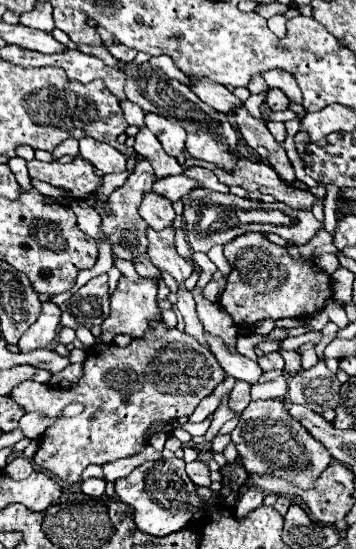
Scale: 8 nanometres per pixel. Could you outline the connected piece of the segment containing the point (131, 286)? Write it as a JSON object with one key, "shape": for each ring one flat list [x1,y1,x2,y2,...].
{"shape":[[120,276,116,290,110,294,110,316,102,322,100,340,110,344,114,336,128,334,138,338,146,332,148,322,160,316,156,306,156,282,142,278,138,282]]}

